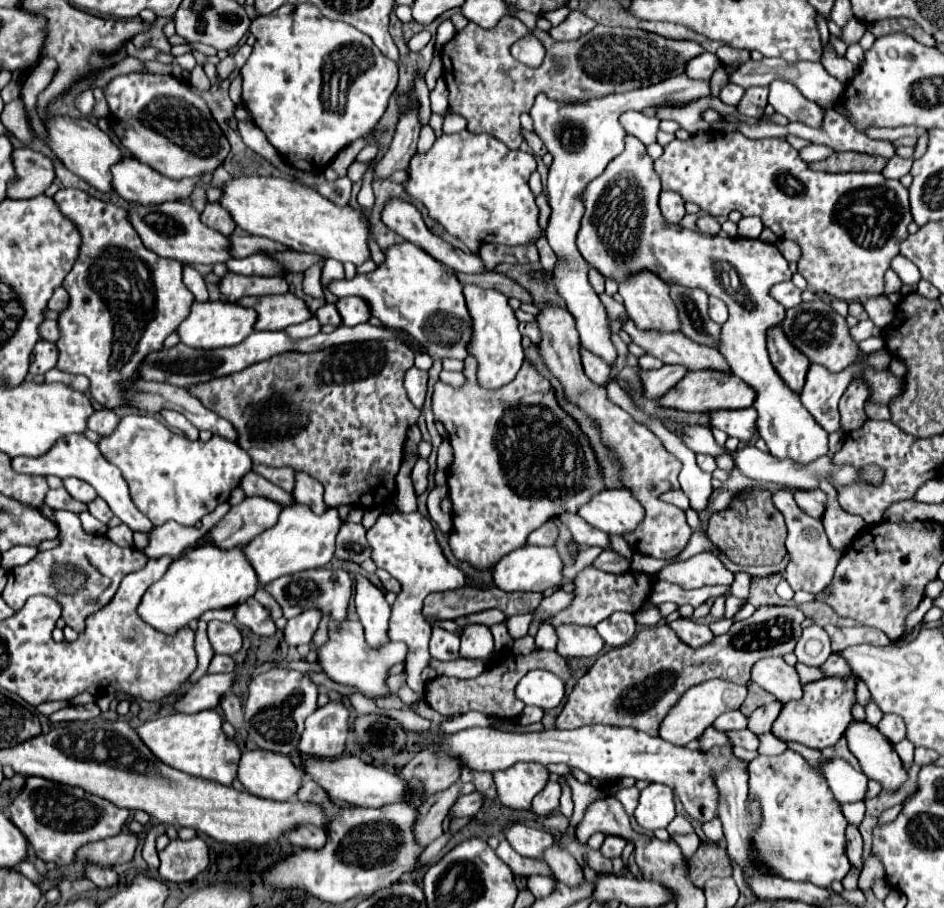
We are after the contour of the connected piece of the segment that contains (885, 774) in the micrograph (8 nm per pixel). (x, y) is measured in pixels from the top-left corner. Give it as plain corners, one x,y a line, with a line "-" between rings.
853,721
845,737
865,777
877,781
883,791
897,791
907,781
899,755
875,727
865,721

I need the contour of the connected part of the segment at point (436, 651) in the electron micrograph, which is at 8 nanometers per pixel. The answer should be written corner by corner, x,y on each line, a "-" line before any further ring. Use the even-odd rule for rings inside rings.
439,627
433,629
431,643
429,643
429,653
433,659
453,661
453,659
457,659
457,649
459,649
459,637
457,635
443,631

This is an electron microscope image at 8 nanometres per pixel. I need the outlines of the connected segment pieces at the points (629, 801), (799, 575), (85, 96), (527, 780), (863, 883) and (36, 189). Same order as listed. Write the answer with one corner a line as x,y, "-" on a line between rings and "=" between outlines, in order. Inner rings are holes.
625,787
625,789
619,789
617,793
613,793
613,797
617,797
617,801
623,803
625,813
629,817
633,817
633,811
635,811
637,801
639,801
639,789
637,787
=
773,487
771,491
773,491
771,501
783,513
783,517
787,521
787,529
789,529
785,545
787,545
787,551
791,553
791,563
783,571
783,577
791,585
793,591
803,589
803,591
809,591
809,593
817,595
833,579
833,569
837,567
837,561
839,561
841,553
831,549
821,521
813,519
807,513
801,513
801,509
797,509
797,505
793,501
793,493
791,493
789,487
=
83,91
81,95
75,97
75,105
77,109
83,113
83,115
89,115
91,113
91,107
93,107
93,97
91,97
91,91
=
519,762
507,771
493,773
499,801
517,811
527,811
533,797
547,785
549,771
539,763
=
869,855
869,859
867,859
867,865
865,865
865,869
861,871
859,887
863,887
863,889
871,889
871,883
873,883
877,877
883,877
881,861
877,861
877,857
=
33,149
13,151
15,181
7,187
7,199
29,199
43,193
55,179
53,161

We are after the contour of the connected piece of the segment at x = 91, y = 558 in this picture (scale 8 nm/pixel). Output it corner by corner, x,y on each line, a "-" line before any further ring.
55,510
54,515
59,527
61,545
49,551
39,551
39,555
29,563
13,567
7,587
3,589
3,599
11,609
19,611
31,595
53,597
63,607
63,621
71,629
81,633
81,629
85,629
85,619
103,609
117,593
121,579
133,571
143,569
147,557
135,547
123,549
115,545
105,535
85,533
75,513

